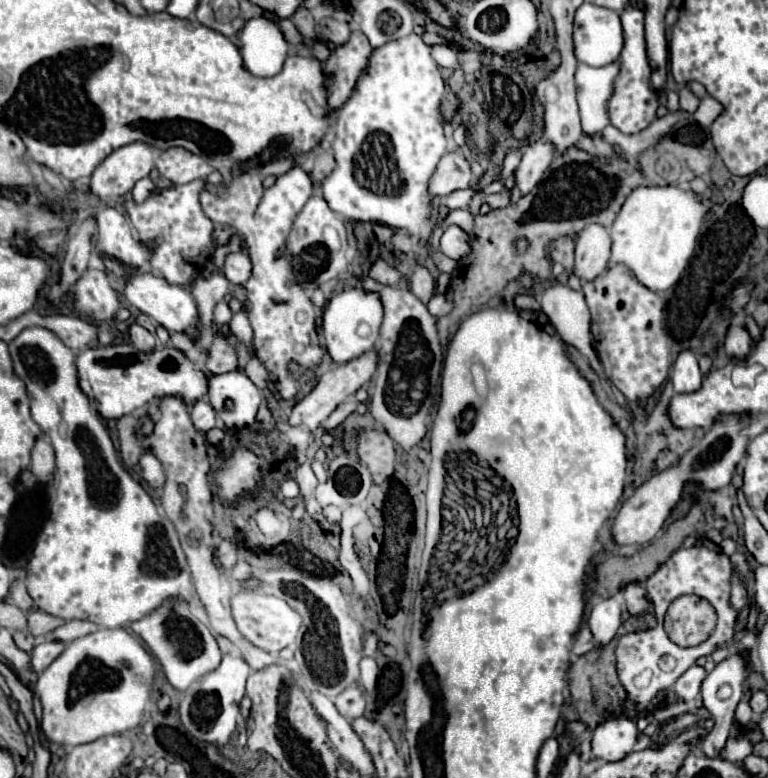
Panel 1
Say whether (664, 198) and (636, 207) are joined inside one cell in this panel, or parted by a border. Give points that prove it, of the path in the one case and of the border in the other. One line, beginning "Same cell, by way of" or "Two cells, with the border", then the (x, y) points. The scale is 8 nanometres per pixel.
Same cell, by way of (650, 203)

